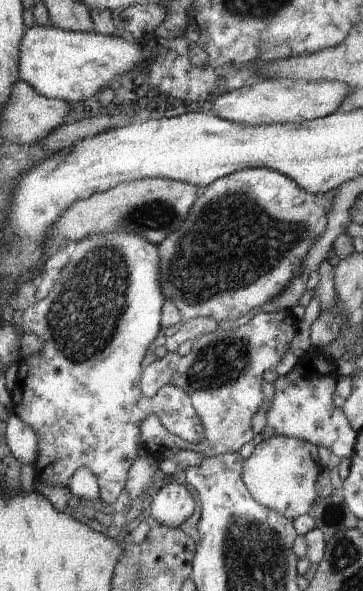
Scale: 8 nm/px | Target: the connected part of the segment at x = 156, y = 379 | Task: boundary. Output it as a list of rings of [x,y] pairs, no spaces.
[[[279,309],[274,314],[260,312],[242,326],[230,330],[223,330],[218,326],[214,332],[198,336],[193,341],[190,354],[180,356],[176,352],[168,353],[164,358],[156,359],[146,366],[142,370],[139,384],[143,395],[146,398],[152,398],[160,388],[174,384],[189,395],[206,432],[204,442],[190,444],[170,434],[156,415],[148,414],[140,425],[141,440],[148,455],[162,460],[167,454],[174,454],[179,450],[190,450],[202,452],[206,456],[216,456],[224,453],[238,453],[246,442],[251,442],[255,435],[252,432],[252,417],[260,408],[265,408],[262,391],[264,372],[274,370],[278,362],[282,360],[282,356],[288,352],[290,341],[298,330],[298,324],[299,321],[292,316],[292,309]]]

